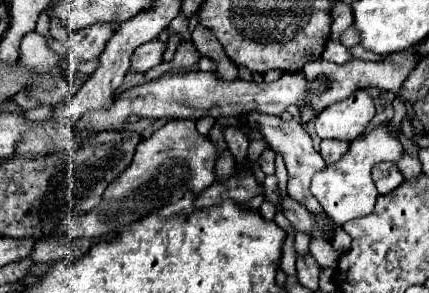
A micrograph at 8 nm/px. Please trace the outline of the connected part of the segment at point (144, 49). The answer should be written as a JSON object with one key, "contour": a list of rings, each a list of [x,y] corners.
{"contour":[[[157,38],[157,40],[151,40],[147,44],[141,44],[133,54],[131,54],[131,66],[129,66],[129,72],[133,74],[143,74],[147,72],[149,68],[157,66],[161,62],[161,56],[165,52],[165,44]]]}

